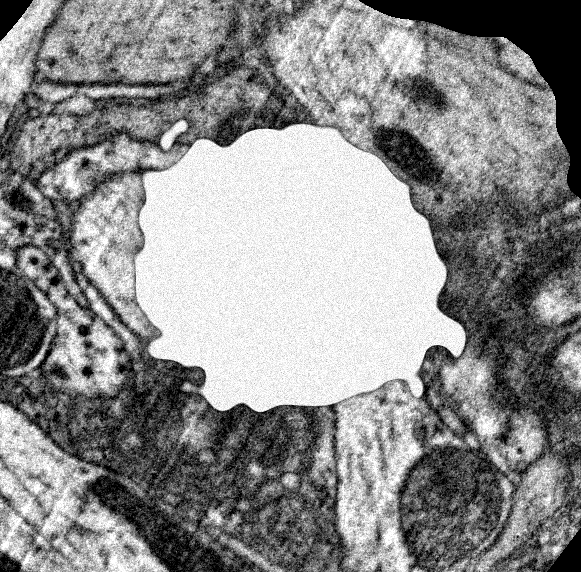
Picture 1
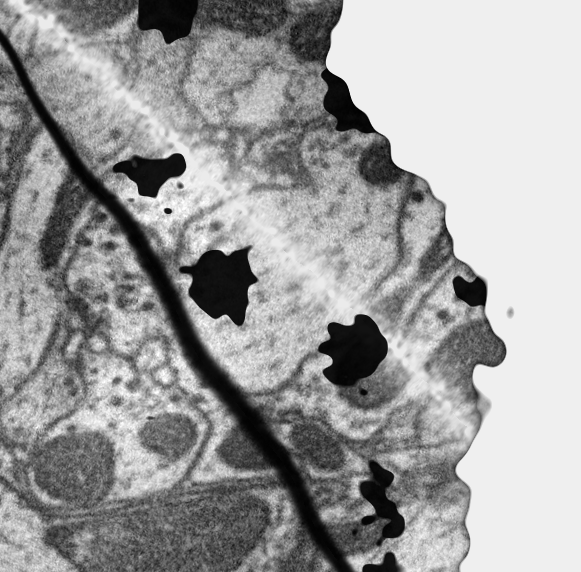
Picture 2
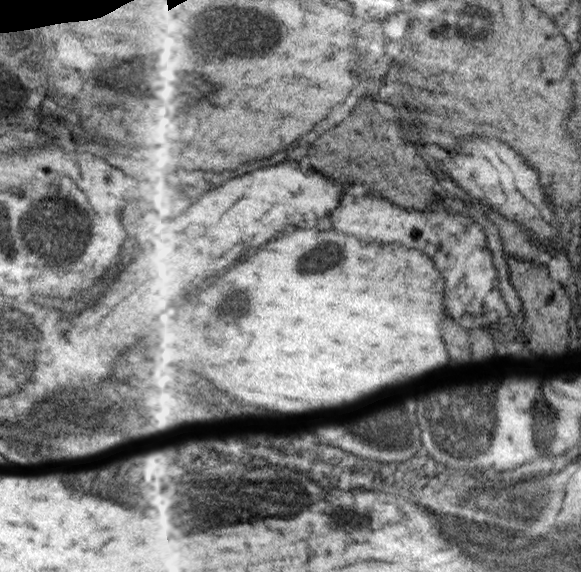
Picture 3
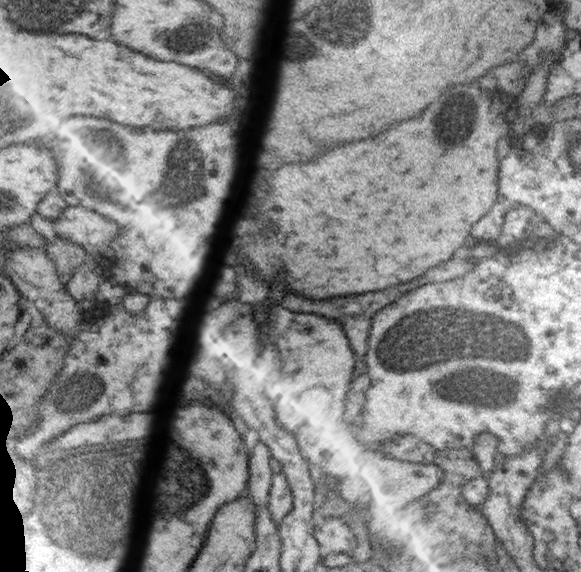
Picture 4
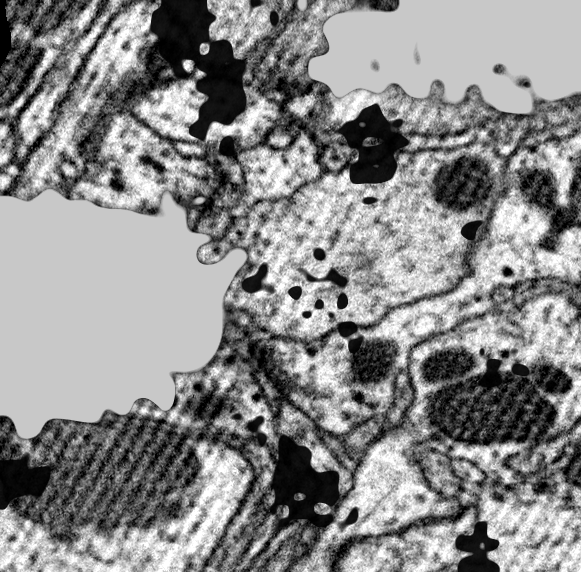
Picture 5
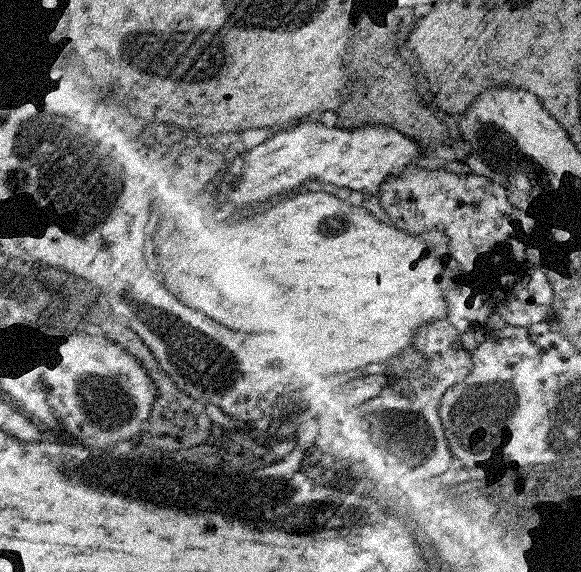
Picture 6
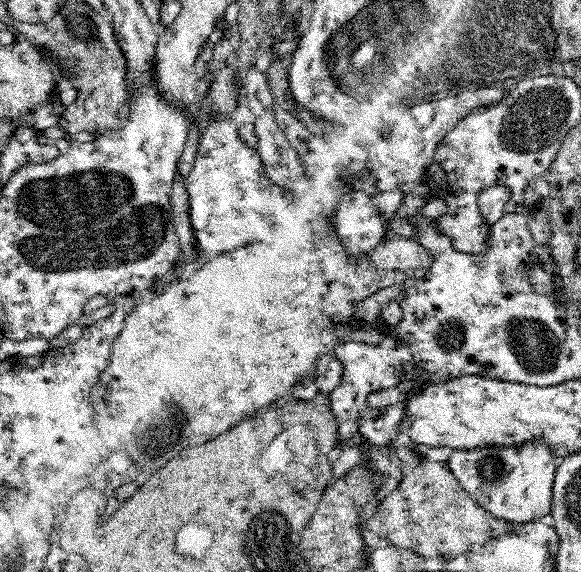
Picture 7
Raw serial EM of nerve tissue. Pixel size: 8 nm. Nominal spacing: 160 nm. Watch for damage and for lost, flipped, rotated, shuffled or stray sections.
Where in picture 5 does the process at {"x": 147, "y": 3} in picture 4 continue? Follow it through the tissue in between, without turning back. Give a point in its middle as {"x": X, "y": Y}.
{"x": 144, "y": 43}

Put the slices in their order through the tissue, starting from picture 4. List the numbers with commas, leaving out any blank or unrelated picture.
4, 7, 5, 2, 6, 3, 1

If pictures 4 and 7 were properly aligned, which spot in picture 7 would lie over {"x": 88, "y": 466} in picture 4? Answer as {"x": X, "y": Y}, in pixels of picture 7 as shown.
{"x": 510, "y": 54}

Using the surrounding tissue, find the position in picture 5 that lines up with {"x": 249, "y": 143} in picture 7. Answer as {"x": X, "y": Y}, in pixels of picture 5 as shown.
{"x": 311, "y": 425}

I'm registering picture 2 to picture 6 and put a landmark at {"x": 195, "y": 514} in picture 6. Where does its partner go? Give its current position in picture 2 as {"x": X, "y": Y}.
{"x": 430, "y": 507}

